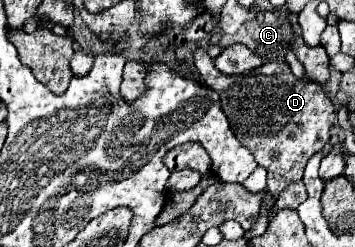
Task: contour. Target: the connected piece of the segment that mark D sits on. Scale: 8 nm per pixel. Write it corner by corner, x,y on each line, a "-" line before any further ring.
203,48
193,52
193,60
199,78
219,94
221,110
233,134
251,150
257,164
267,170
267,190
279,196
287,184
299,182
307,160
329,142
329,130
337,118
331,98
323,94
323,86
297,80
285,60
267,62
247,74
233,76
219,72

